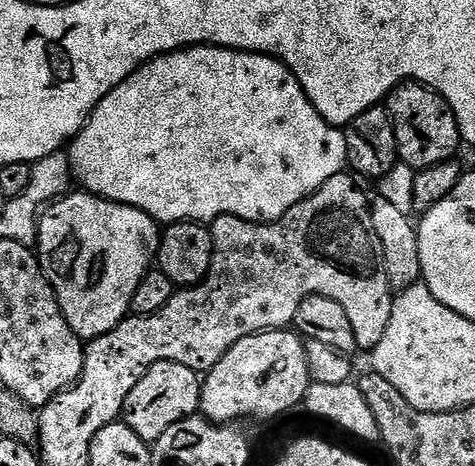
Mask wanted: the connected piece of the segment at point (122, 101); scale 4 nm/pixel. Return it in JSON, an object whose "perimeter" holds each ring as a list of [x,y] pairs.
{"perimeter":[[[186,47],[182,51],[170,51],[167,55],[158,55],[149,59],[142,67],[126,78],[88,117],[88,121],[80,129],[80,133],[68,144],[70,156],[70,174],[79,188],[89,194],[99,195],[120,205],[132,205],[132,209],[140,209],[148,213],[159,225],[171,223],[209,224],[221,215],[240,217],[249,223],[275,223],[292,205],[304,201],[324,181],[332,181],[332,177],[343,174],[347,170],[346,132],[341,127],[333,127],[308,101],[300,81],[296,81],[293,73],[279,59],[270,55],[257,55],[251,51],[233,51],[227,47]]]}

